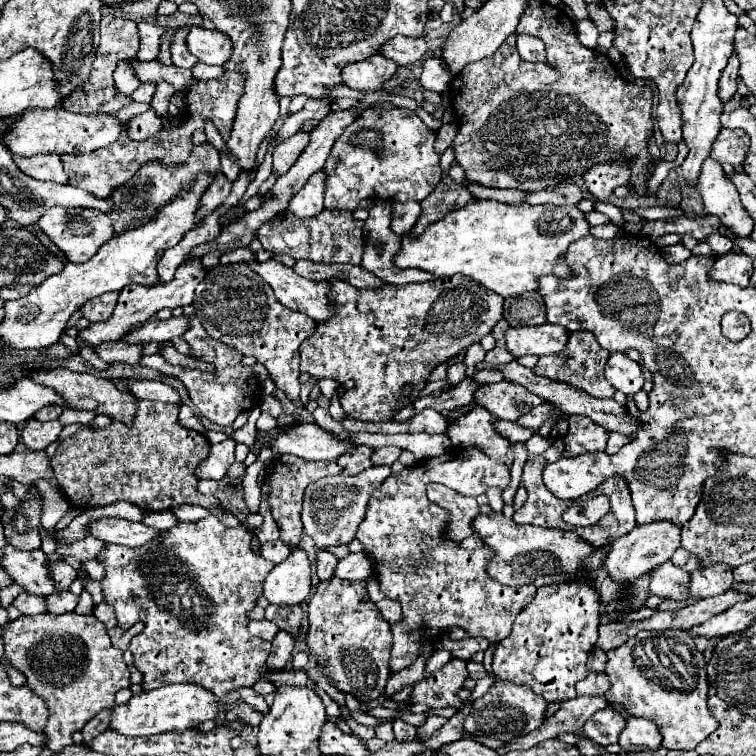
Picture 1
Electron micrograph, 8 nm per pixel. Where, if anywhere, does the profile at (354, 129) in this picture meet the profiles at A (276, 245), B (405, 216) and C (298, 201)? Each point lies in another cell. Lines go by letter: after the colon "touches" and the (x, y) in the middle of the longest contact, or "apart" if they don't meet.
A: touches (338, 209)
B: touches (407, 200)
C: touches (324, 188)

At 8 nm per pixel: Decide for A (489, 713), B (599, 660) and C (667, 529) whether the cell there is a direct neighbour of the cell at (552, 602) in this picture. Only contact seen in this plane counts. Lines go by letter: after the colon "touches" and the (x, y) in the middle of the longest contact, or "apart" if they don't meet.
A: touches (525, 685)
B: touches (587, 659)
C: touches (606, 555)

